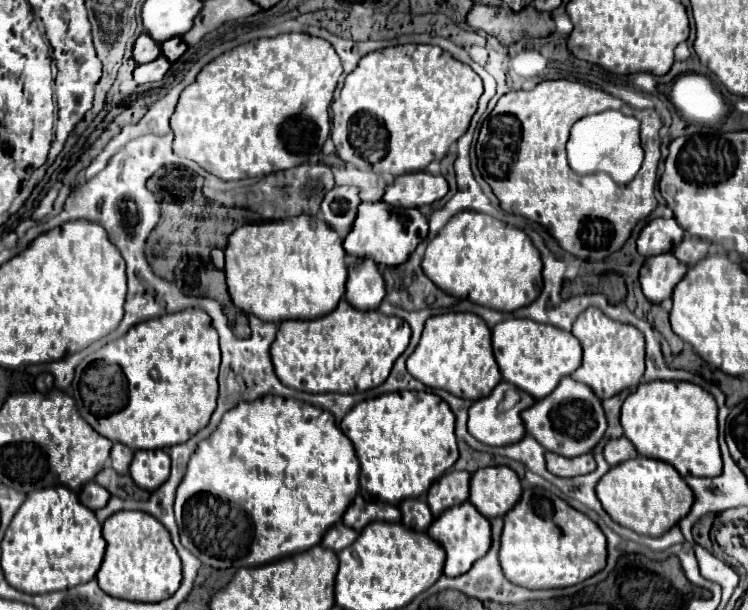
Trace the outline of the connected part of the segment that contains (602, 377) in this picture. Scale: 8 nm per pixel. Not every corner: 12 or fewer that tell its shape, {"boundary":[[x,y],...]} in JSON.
{"boundary":[[598,308],[576,318],[572,378],[600,400],[636,388],[644,336]]}

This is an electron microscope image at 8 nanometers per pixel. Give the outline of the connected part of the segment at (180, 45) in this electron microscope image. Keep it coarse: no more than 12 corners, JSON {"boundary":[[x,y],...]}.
{"boundary":[[180,36],[162,42],[162,54],[176,60],[186,52]]}

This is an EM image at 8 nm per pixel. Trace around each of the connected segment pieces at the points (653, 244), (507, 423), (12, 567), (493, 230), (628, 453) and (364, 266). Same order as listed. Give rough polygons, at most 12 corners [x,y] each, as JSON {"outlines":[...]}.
{"outlines":[[[674,218],[650,220],[638,236],[648,258],[670,252],[684,230]],[[500,382],[470,406],[468,432],[488,446],[510,446],[526,436],[520,412],[536,400],[498,412],[506,390]],[[64,486],[30,492],[2,540],[16,590],[90,582],[106,542]],[[470,210],[428,242],[442,292],[502,312],[532,304],[542,260]],[[626,436],[604,446],[604,458],[610,466],[636,458],[636,448]],[[370,258],[348,266],[346,300],[376,310],[384,300],[384,278]]]}

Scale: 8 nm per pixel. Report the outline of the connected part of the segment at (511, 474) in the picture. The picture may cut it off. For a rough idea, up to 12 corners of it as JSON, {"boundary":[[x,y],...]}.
{"boundary":[[508,466],[480,468],[470,478],[470,502],[488,520],[520,498]]}

